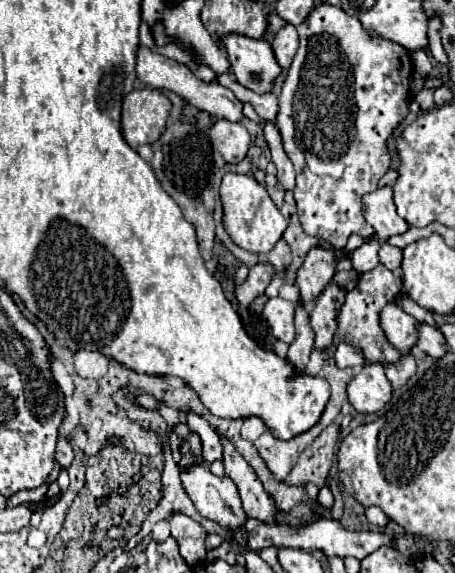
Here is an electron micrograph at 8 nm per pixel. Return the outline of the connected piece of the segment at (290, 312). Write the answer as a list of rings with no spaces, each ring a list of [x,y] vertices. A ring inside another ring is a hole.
[[[275,297],[275,299],[269,299],[265,303],[265,309],[263,309],[263,315],[267,317],[269,321],[269,327],[271,327],[271,333],[285,341],[285,343],[293,343],[295,341],[295,325],[293,325],[293,317],[295,317],[295,305],[281,299],[281,297]]]

